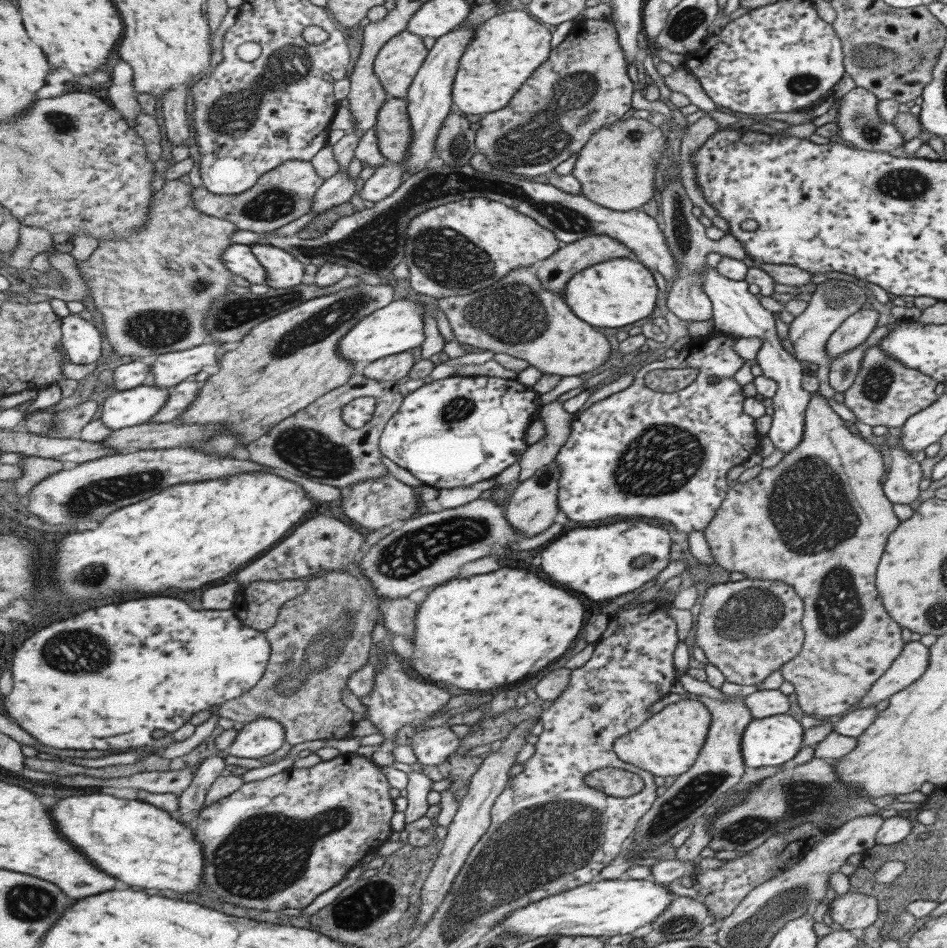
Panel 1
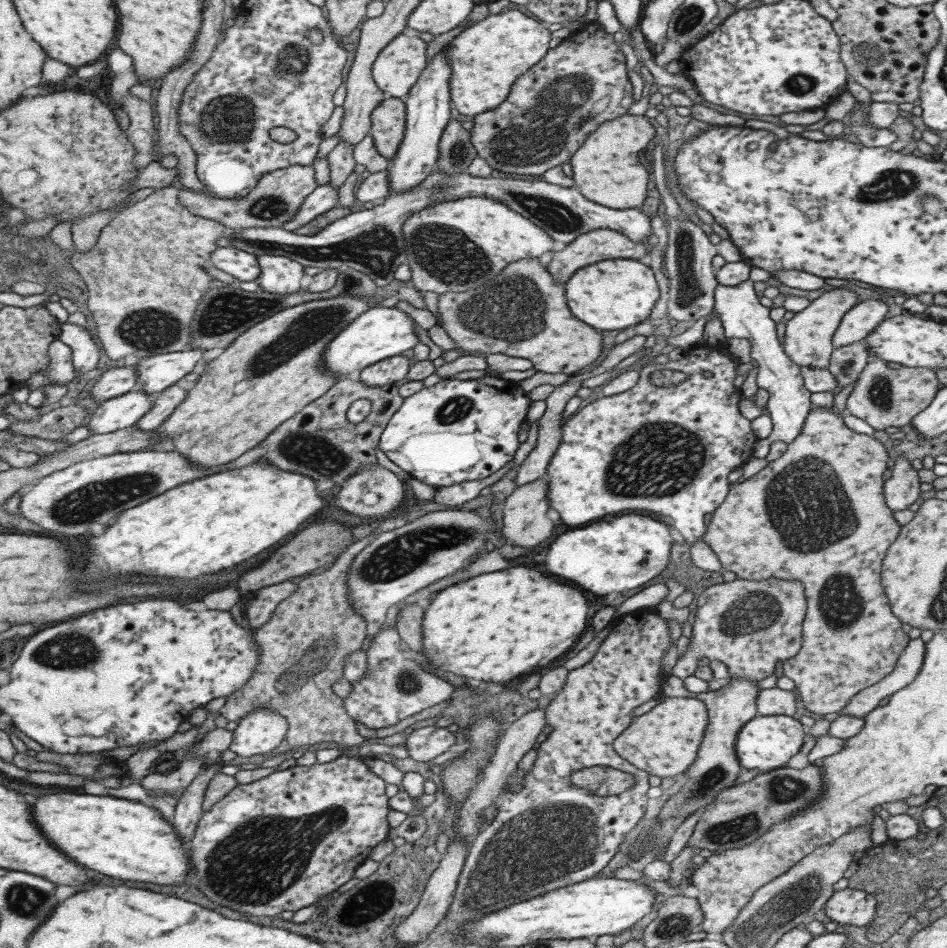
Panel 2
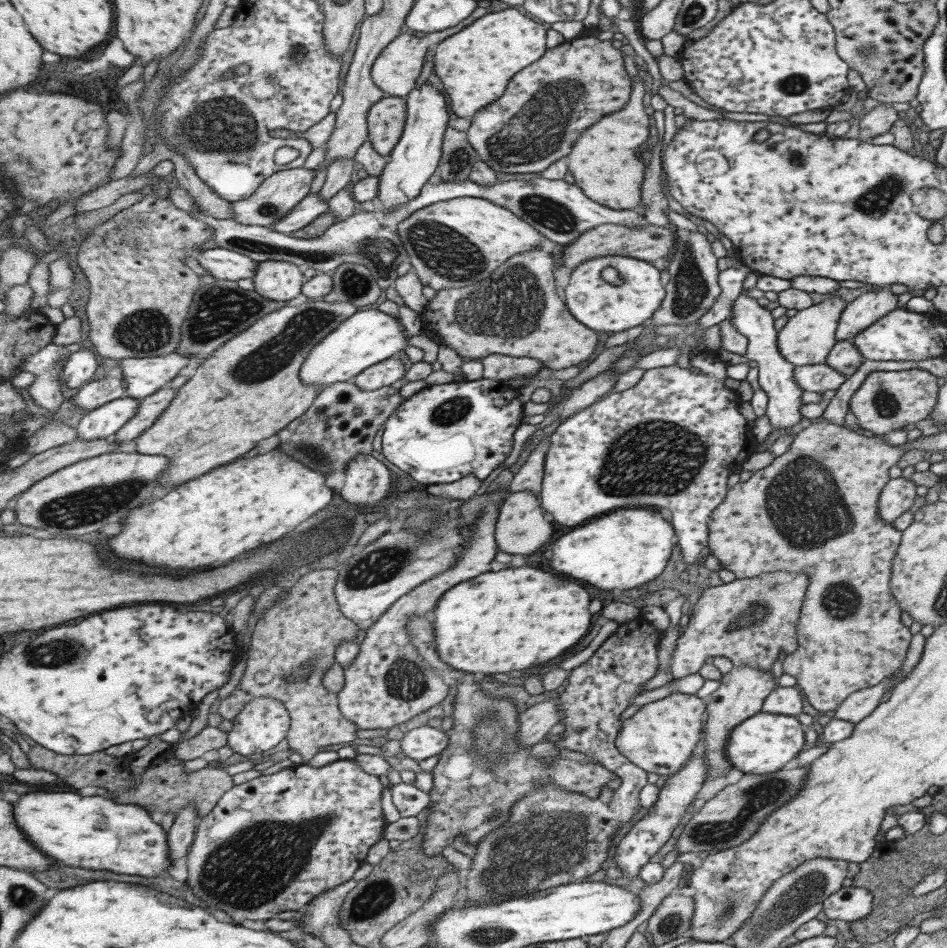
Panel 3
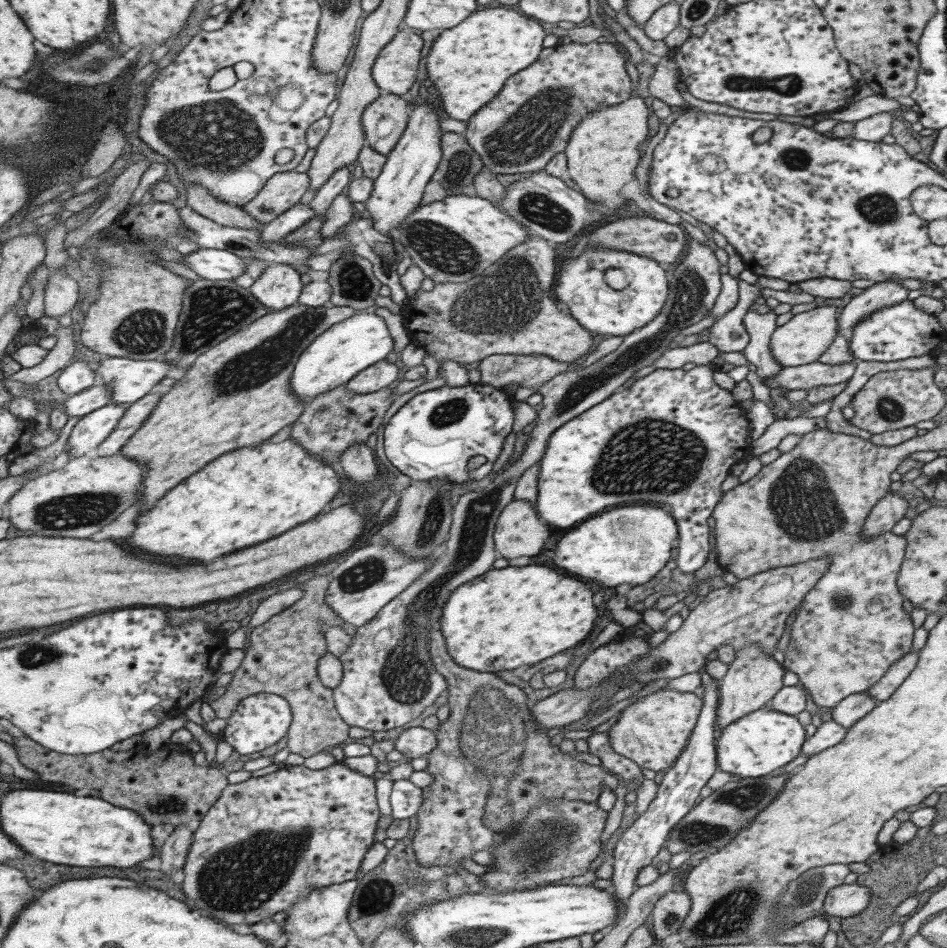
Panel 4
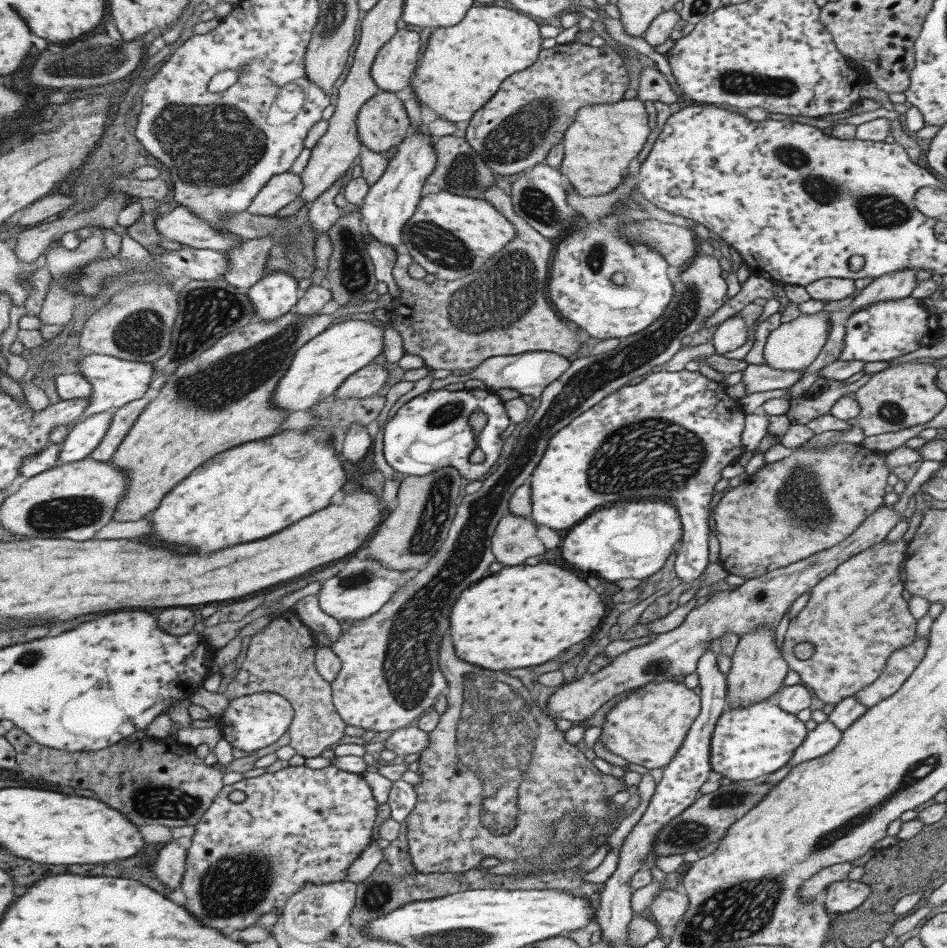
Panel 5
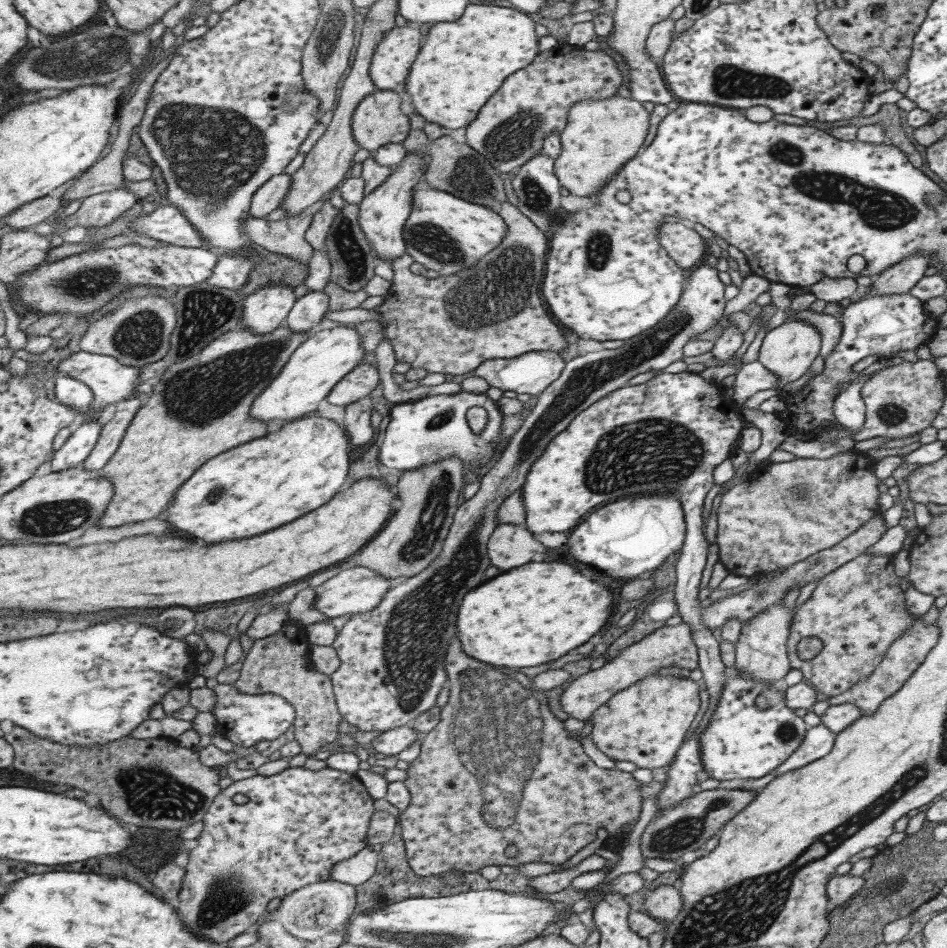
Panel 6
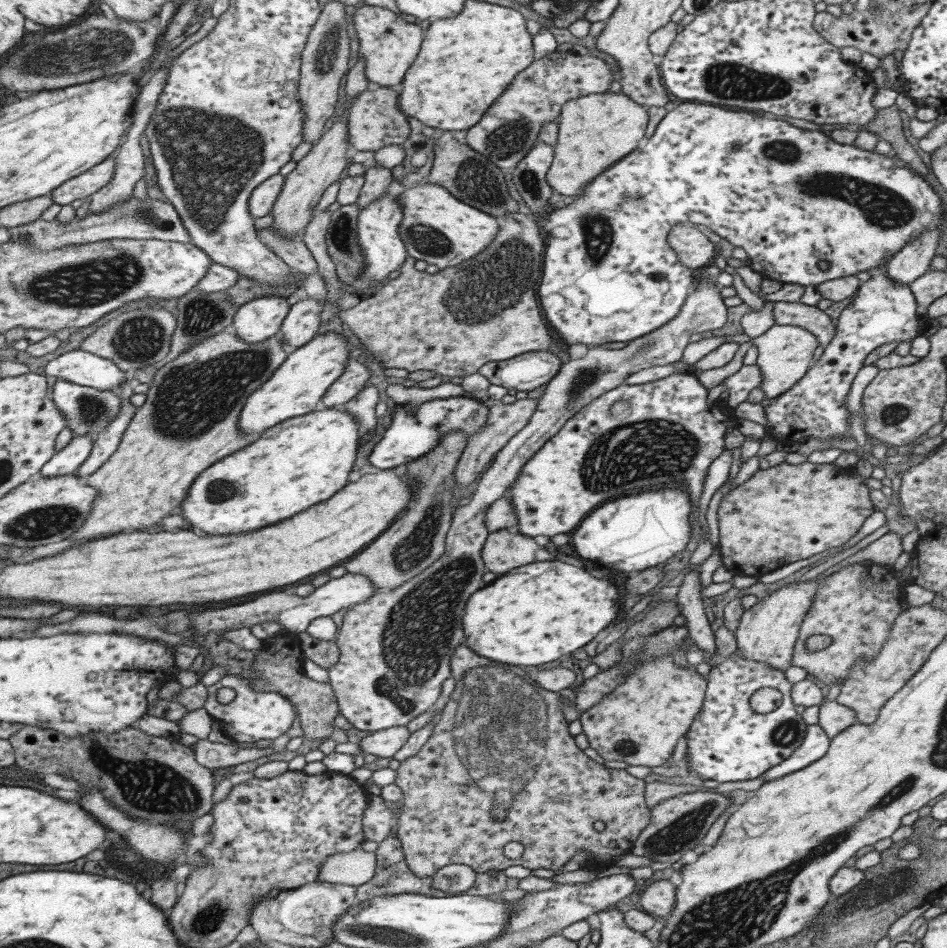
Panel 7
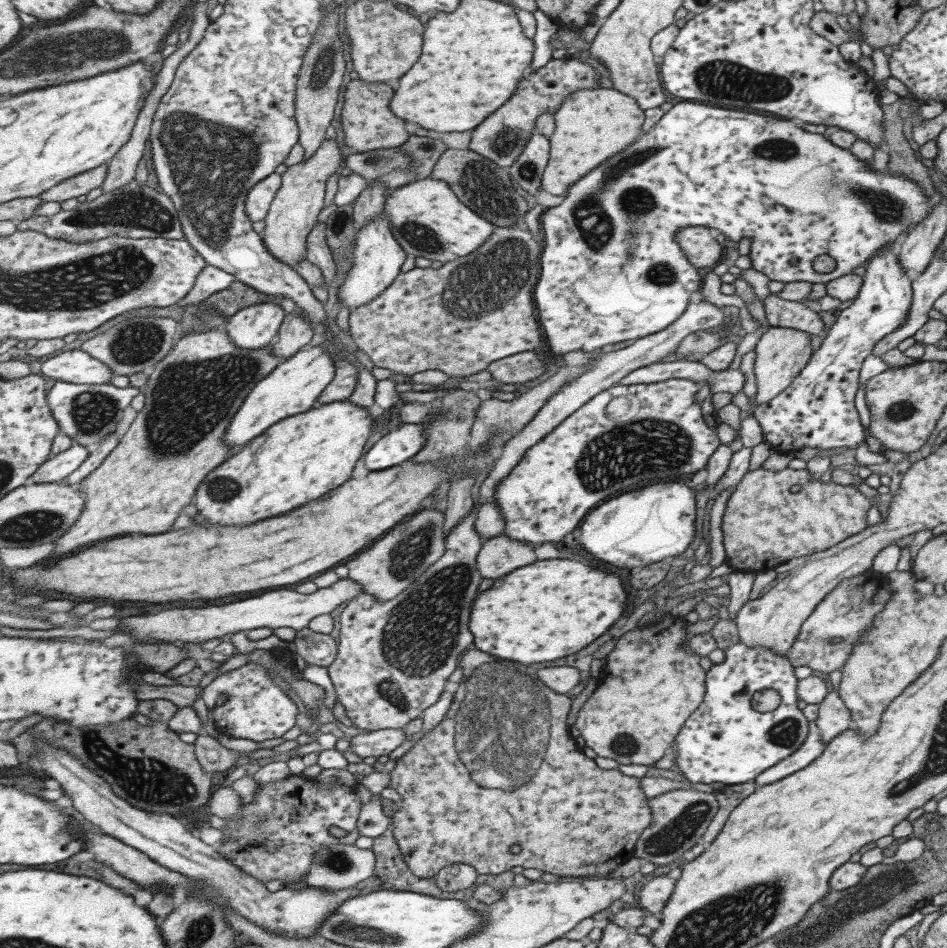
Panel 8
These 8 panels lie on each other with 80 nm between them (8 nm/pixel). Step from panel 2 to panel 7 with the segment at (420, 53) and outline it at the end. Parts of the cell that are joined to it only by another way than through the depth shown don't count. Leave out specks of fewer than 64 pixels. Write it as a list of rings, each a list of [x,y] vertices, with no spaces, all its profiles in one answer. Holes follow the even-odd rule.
[[[364,4],[356,7],[353,13],[353,28],[359,40],[358,57],[364,58],[364,75],[369,84],[376,86],[395,86],[403,80],[405,70],[415,60],[423,30],[415,23],[407,23],[393,12],[380,6]]]

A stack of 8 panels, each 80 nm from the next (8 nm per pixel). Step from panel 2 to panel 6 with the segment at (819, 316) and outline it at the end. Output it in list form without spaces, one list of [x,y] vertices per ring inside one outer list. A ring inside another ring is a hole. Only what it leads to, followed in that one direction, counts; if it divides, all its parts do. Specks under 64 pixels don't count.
[[[797,319],[789,322],[784,321],[765,333],[756,361],[762,364],[769,372],[772,372],[771,376],[777,376],[779,383],[774,389],[779,392],[785,384],[795,382],[803,374],[806,374],[811,362],[820,351],[820,342],[819,331],[813,325]]]

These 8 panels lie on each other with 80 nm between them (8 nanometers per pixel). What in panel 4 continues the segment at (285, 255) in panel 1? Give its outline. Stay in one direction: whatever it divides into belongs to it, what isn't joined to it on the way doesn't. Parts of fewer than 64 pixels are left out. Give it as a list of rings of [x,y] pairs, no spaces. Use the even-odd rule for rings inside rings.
[[[268,263],[250,289],[253,296],[268,308],[268,312],[278,311],[293,305],[300,296],[301,280],[295,268],[283,263]]]

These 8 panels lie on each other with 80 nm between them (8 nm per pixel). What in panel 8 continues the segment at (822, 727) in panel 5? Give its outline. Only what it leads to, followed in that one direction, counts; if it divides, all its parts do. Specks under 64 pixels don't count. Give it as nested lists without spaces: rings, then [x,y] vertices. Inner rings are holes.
[[[810,722],[807,737],[797,747],[797,750],[777,764],[770,766],[767,770],[762,770],[761,774],[754,778],[754,784],[757,787],[771,784],[789,776],[789,774],[793,774],[793,772],[797,772],[797,770],[803,769],[823,752],[824,745],[821,736],[819,736],[819,730],[817,730],[814,722]]]

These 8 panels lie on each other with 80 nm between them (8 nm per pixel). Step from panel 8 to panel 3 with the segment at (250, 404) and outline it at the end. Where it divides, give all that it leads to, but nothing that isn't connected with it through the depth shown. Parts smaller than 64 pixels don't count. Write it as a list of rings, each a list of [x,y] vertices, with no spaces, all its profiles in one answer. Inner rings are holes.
[[[377,308],[354,312],[310,350],[300,369],[301,384],[315,385],[316,390],[319,386],[321,390],[333,382],[345,382],[355,377],[368,366],[404,350],[408,345],[404,331],[399,318],[394,318]]]

